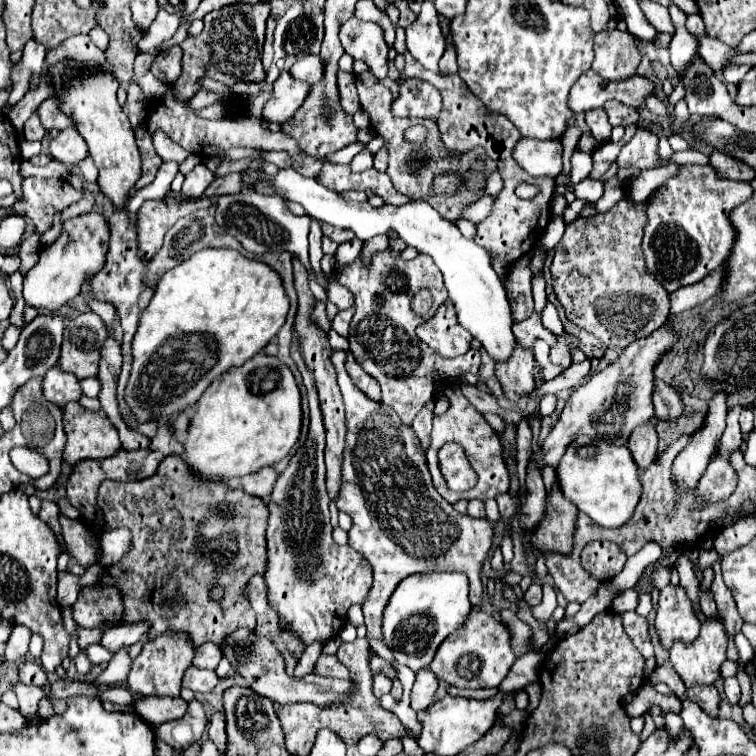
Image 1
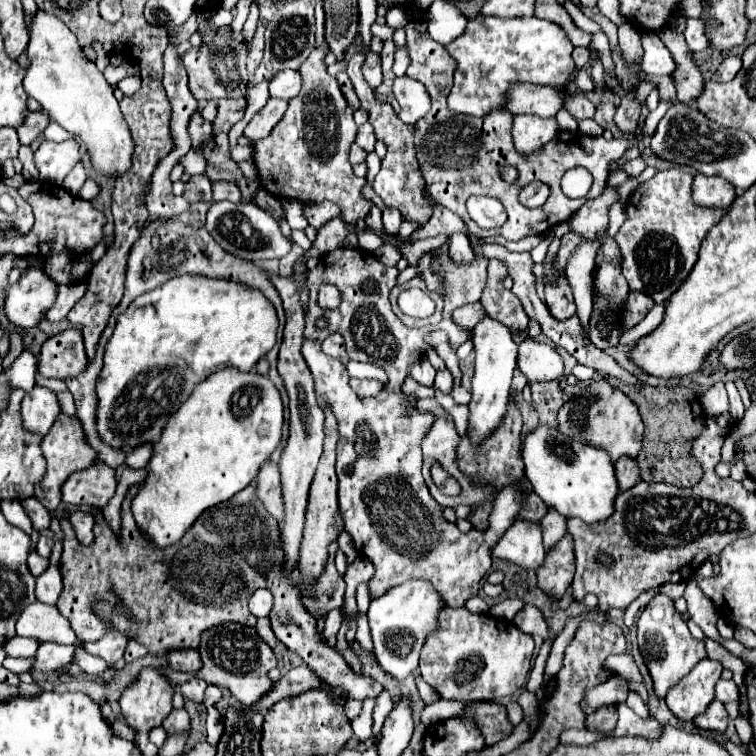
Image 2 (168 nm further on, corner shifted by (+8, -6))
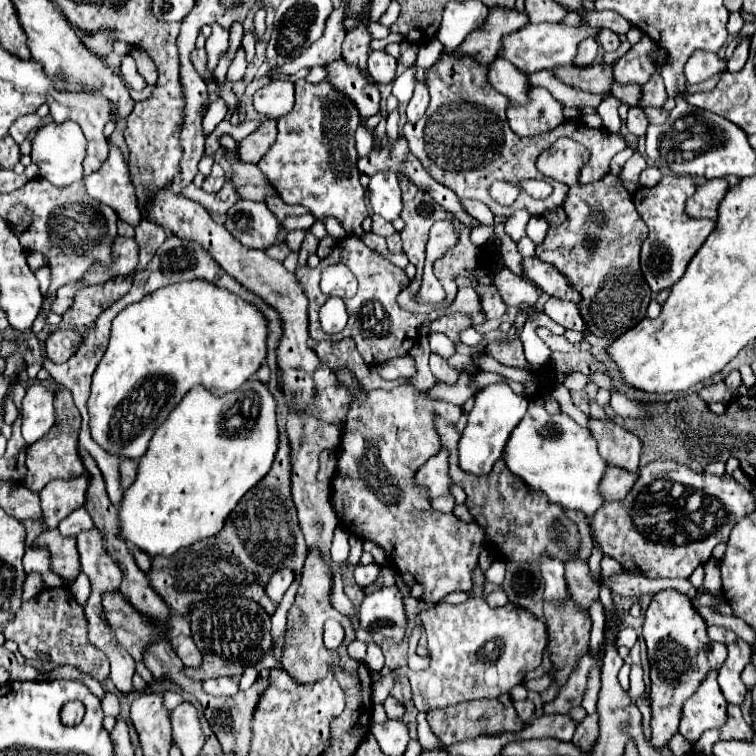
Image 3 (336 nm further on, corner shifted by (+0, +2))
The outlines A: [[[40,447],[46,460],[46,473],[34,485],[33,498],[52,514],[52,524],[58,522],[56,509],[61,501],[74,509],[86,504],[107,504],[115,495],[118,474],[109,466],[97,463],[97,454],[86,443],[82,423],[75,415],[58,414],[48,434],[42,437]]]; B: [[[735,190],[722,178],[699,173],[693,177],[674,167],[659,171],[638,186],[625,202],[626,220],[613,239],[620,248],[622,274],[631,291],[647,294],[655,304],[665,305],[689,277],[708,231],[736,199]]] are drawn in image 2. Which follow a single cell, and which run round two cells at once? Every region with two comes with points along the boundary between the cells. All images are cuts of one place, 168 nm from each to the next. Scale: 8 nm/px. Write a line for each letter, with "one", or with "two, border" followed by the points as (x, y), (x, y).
A: two, border (96, 463), (94, 462), (84, 469), (74, 471), (61, 484), (59, 490), (61, 500)
B: two, border (693, 177), (690, 186), (691, 201), (696, 206), (725, 209)

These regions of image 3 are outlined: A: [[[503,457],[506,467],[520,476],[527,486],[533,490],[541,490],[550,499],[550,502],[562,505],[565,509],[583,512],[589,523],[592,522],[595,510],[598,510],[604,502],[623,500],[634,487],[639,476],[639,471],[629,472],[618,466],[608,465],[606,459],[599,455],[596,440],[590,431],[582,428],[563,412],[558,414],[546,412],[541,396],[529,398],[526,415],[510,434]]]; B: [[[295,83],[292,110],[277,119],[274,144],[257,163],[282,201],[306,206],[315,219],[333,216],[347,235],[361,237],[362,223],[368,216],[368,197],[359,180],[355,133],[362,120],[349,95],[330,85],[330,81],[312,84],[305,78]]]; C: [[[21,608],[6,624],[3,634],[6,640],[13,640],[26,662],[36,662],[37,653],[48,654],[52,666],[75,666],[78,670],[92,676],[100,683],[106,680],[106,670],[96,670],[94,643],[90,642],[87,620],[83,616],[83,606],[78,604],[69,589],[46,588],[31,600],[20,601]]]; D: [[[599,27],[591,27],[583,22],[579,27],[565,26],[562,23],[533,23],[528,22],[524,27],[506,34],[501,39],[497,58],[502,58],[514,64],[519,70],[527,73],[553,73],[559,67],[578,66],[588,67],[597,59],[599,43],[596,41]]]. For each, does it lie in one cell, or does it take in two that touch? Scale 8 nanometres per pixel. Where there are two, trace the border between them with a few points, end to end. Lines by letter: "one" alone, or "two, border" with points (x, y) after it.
A: two, border (608, 465), (600, 484), (600, 492), (604, 501)
B: one
C: one
D: two, border (595, 37), (588, 36), (577, 46), (573, 58), (574, 64)

